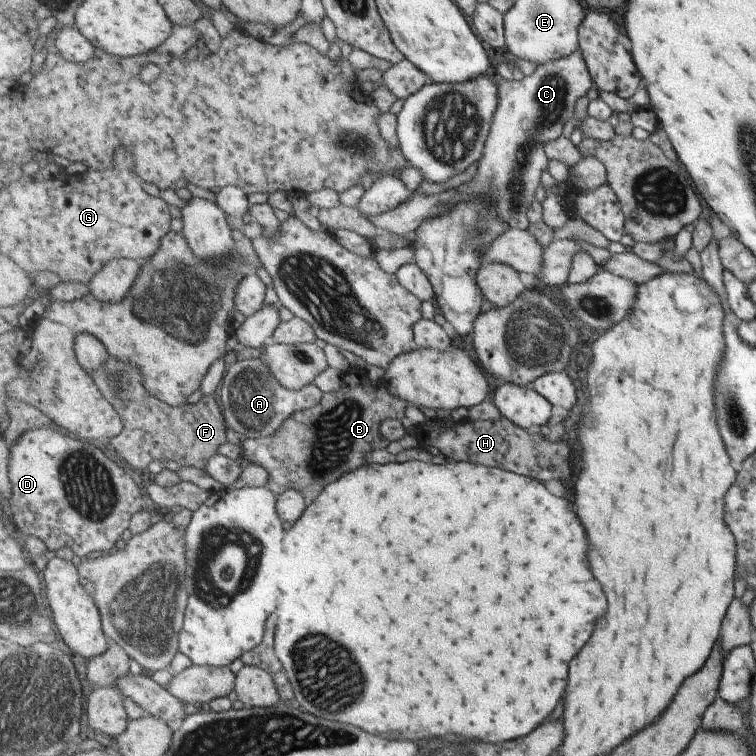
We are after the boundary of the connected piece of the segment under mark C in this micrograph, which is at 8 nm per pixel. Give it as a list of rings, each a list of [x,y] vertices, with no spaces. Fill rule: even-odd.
[[[577,50],[567,58],[540,64],[536,67],[536,71],[531,76],[523,77],[521,80],[501,79],[499,81],[500,103],[493,119],[493,126],[484,148],[484,155],[478,162],[478,171],[475,177],[467,183],[448,189],[439,194],[421,194],[415,193],[409,202],[401,204],[397,210],[379,214],[379,216],[367,216],[367,218],[376,224],[379,229],[395,233],[399,236],[409,236],[417,232],[419,224],[423,224],[425,220],[449,214],[453,210],[455,204],[459,202],[469,202],[475,198],[489,198],[495,204],[495,210],[499,214],[499,218],[505,221],[511,229],[519,228],[528,230],[532,225],[527,218],[527,212],[535,200],[537,188],[542,184],[542,176],[548,172],[548,166],[551,162],[545,154],[545,144],[551,140],[557,140],[563,132],[565,126],[570,120],[575,119],[575,104],[581,96],[585,96],[587,91],[596,86],[592,73],[589,72],[588,64],[581,50]]]

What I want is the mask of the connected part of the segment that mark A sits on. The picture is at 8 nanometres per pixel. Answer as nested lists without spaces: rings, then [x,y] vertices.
[[[261,358],[244,359],[227,367],[219,386],[227,429],[244,436],[245,440],[275,434],[295,412],[317,406],[324,396],[315,382],[301,390],[285,388]]]

